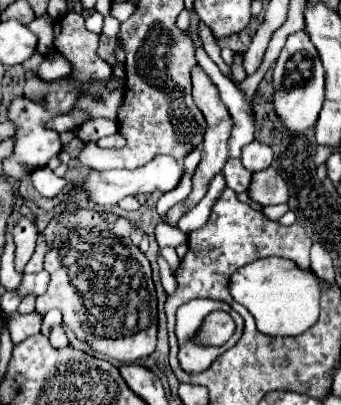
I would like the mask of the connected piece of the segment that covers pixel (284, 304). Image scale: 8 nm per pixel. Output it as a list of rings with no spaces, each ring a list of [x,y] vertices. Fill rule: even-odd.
[[[262,258],[240,268],[230,280],[230,294],[254,316],[256,326],[268,336],[296,336],[308,330],[320,314],[318,298],[320,288],[312,272],[300,270],[296,264],[284,258]]]

